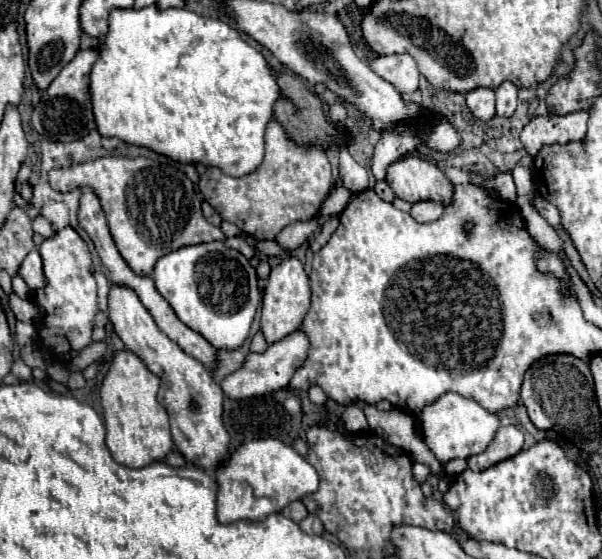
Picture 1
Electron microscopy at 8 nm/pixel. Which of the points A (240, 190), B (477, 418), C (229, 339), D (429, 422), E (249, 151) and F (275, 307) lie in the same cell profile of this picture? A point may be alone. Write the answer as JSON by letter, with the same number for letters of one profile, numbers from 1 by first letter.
{"A":1,"B":2,"C":3,"D":2,"E":4,"F":5}

